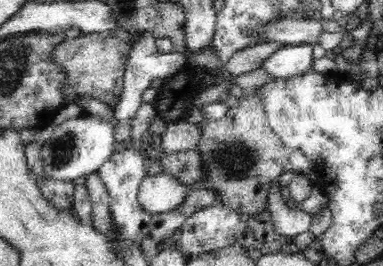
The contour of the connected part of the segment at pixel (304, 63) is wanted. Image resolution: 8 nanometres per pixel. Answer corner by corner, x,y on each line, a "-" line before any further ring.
298,44
282,46
271,53
261,65
274,79
290,79
306,73
313,64
313,45

